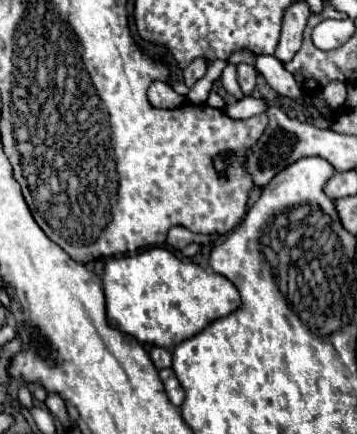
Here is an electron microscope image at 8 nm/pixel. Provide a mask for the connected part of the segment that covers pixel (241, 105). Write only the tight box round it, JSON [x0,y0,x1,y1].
[223,97,265,119]

